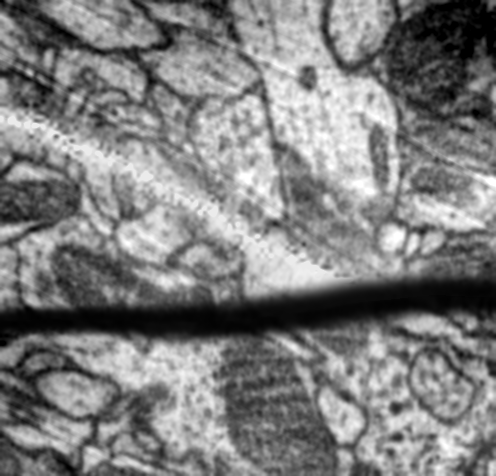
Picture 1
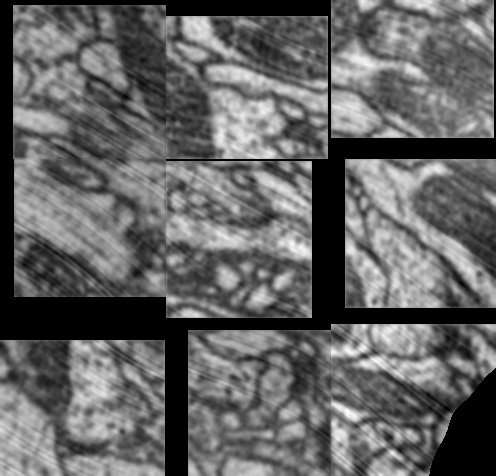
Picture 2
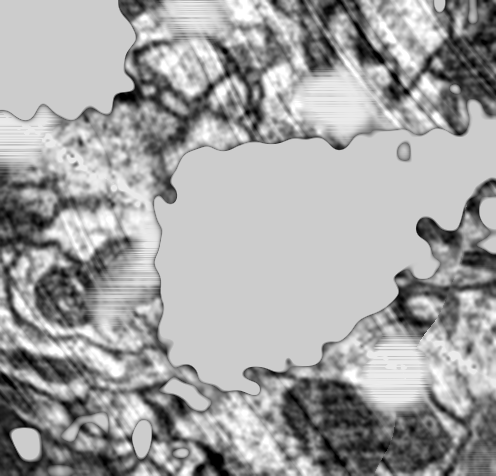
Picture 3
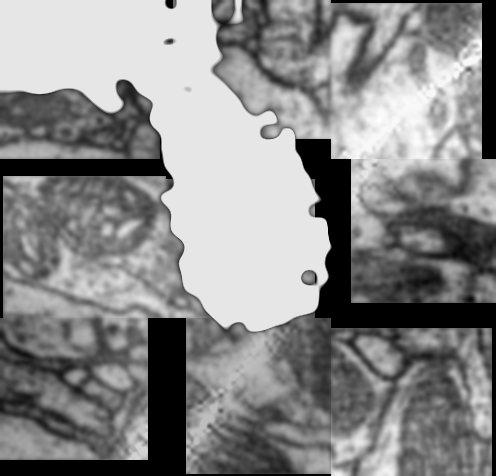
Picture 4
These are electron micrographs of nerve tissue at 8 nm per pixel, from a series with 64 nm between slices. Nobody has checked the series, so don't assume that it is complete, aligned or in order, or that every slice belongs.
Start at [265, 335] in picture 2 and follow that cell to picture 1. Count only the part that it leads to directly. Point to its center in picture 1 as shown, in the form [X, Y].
[155, 239]

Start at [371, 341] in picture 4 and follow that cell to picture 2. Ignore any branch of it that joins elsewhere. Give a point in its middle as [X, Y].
[102, 61]

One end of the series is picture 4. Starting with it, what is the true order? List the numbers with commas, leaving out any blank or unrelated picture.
4, 3, 1, 2

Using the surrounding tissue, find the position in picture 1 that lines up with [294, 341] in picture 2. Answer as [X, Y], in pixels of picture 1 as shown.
[119, 239]

